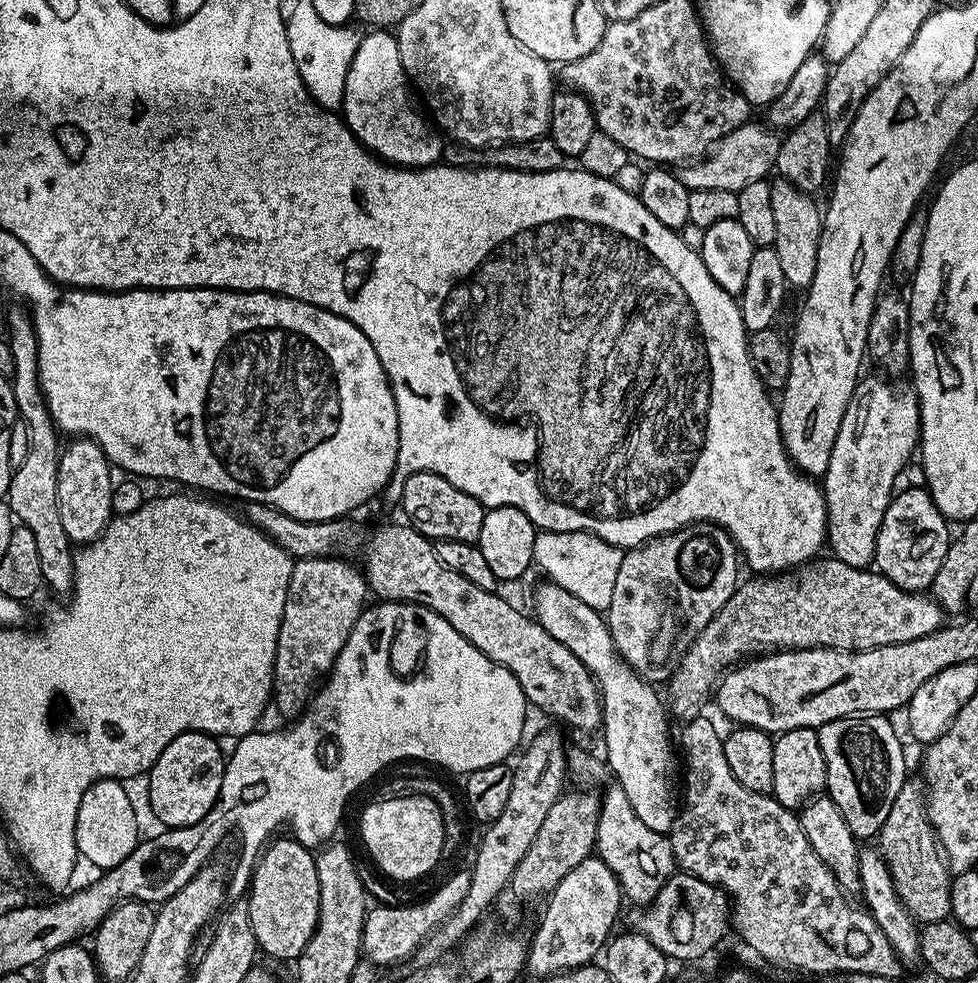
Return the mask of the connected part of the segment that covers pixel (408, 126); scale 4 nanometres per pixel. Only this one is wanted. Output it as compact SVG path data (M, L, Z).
M388 30L365 31L346 74L342 105L344 123L357 140L381 160L401 168L430 168L443 157L446 140L422 108L420 113L419 107L414 89L404 73L395 35Z

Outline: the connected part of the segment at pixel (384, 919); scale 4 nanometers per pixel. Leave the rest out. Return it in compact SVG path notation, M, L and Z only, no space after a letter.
M471 871L456 872L433 896L425 898L421 904L404 904L401 908L376 908L369 911L364 920L363 955L376 966L396 964L413 955L416 947L430 933L439 928L445 918L466 898L466 890L470 890Z

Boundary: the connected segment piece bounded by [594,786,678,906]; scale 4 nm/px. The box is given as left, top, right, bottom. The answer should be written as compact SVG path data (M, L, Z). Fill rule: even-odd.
M612 786L608 793L603 793L594 852L606 866L610 866L618 878L621 893L627 899L629 896L636 906L651 904L658 890L666 886L678 868L671 839L665 833L650 830L650 826L634 814L630 798L626 798L619 786Z

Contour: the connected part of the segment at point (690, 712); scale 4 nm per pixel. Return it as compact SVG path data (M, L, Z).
M835 558L824 559L813 559L783 574L764 574L745 584L743 581L737 587L726 606L722 606L722 610L718 610L718 614L714 614L714 618L710 618L707 626L700 631L667 681L666 708L675 719L677 716L680 722L687 722L701 715L705 711L704 703L713 699L721 676L729 668L765 650L837 648L843 652L865 652L878 646L914 642L914 638L934 634L945 623L946 613L931 595L902 590L875 570L846 566L846 562Z

